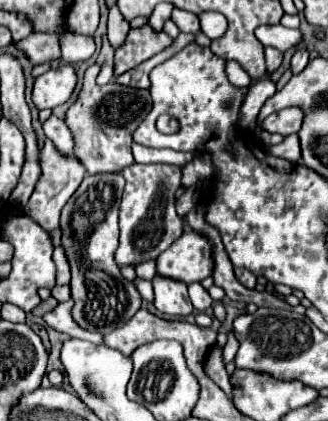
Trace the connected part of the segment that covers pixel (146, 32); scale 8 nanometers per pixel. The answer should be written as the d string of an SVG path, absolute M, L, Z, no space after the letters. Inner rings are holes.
M143 25L141 29L131 29L125 45L115 51L115 75L137 67L171 43L173 39L167 33L155 33L149 25Z

